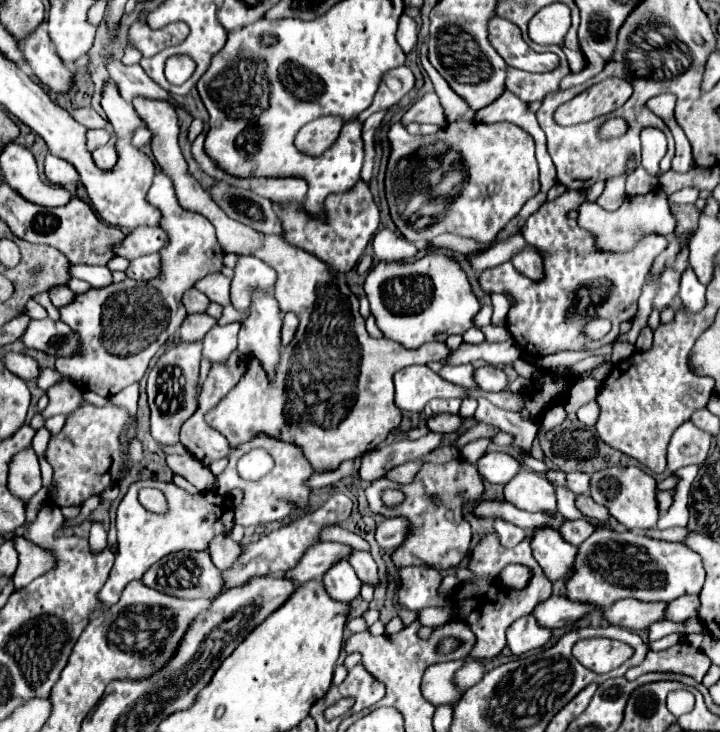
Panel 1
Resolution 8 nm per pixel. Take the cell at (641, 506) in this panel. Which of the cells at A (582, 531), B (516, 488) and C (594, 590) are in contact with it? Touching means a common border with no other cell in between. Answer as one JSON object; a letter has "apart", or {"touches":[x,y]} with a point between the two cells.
{"A":"apart","B":"apart","C":{"touches":[634,530]}}

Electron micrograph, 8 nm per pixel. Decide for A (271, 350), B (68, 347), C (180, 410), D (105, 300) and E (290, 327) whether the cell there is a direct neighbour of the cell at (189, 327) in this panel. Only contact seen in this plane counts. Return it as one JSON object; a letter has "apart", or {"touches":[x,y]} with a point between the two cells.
{"A":"apart","B":"apart","C":{"touches":[193,341]},"D":{"touches":[181,324]},"E":"apart"}

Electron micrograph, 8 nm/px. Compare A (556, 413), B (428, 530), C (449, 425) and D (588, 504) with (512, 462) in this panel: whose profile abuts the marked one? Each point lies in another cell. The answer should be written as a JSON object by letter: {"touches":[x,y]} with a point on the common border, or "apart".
{"A":"apart","B":{"touches":[478,472]},"C":"apart","D":"apart"}

